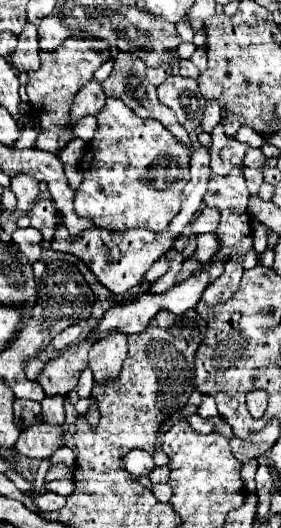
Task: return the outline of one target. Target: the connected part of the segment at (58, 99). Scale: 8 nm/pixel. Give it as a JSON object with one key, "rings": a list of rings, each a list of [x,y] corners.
{"rings":[[[65,39],[55,51],[41,53],[41,67],[37,71],[29,71],[27,81],[27,95],[33,107],[35,117],[41,123],[41,131],[37,137],[37,149],[59,153],[57,149],[57,135],[69,121],[69,109],[73,105],[73,97],[77,91],[93,79],[93,73],[111,59],[109,55],[111,45],[105,39]]]}

